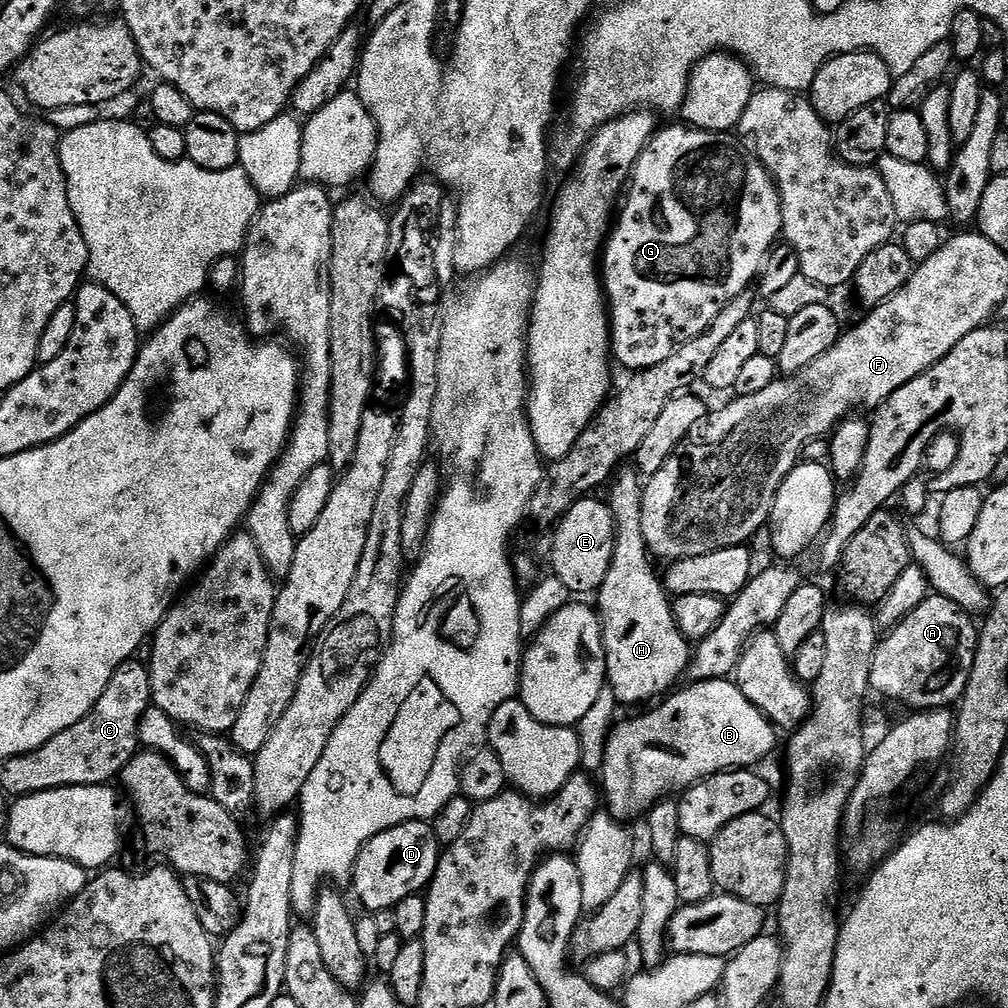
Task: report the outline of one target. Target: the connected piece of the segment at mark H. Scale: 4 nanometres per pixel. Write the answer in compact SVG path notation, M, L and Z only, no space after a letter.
M624 471L615 473L610 484L612 493L606 496L606 503L616 519L616 546L606 582L602 582L598 593L598 615L608 667L606 684L614 690L621 705L644 704L655 696L671 693L681 683L680 675L687 673L693 653L672 612L673 601L668 589L661 577L652 573L654 560L642 534L644 489L641 477L635 471Z

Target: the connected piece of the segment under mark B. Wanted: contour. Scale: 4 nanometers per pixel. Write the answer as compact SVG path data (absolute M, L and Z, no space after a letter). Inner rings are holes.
M692 686L696 688L681 687L678 691L671 693L658 708L632 720L628 720L620 725L620 723L612 730L608 737L607 748L604 751L603 766L600 771L600 778L604 784L606 792L606 805L609 815L615 817L621 822L628 822L630 818L638 816L643 817L649 809L657 802L665 799L669 794L680 794L692 787L693 784L700 780L705 780L707 776L713 776L719 772L730 772L733 770L748 770L759 760L764 760L776 748L777 729L771 720L767 720L762 713L757 710L746 698L746 694L742 694L742 690L735 686L729 688L720 688L724 686Z

